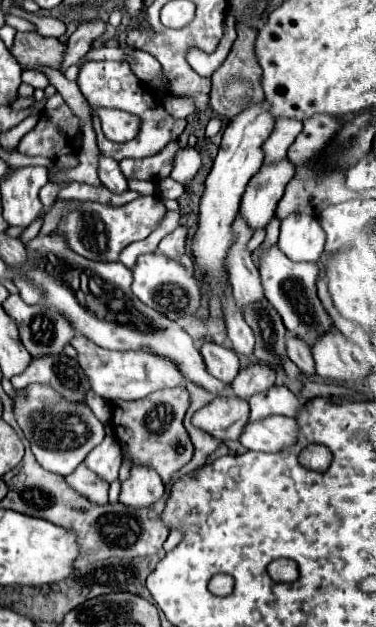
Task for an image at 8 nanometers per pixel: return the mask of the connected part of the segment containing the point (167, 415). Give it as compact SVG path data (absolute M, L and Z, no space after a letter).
M176 386L172 390L152 392L142 400L134 402L114 402L112 404L112 420L110 426L114 436L120 440L122 452L128 452L132 464L148 464L152 466L164 484L170 484L172 476L190 462L194 454L194 446L184 428L184 414L190 406L190 394L184 386Z

